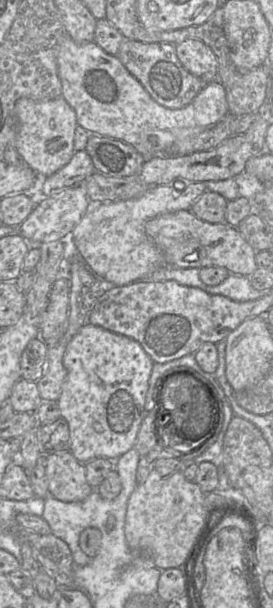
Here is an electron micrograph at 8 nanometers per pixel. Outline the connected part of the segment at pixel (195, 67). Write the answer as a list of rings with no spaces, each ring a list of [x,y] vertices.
[[[185,40],[175,45],[175,49],[183,67],[193,75],[218,75],[217,58],[211,48],[201,40]]]

